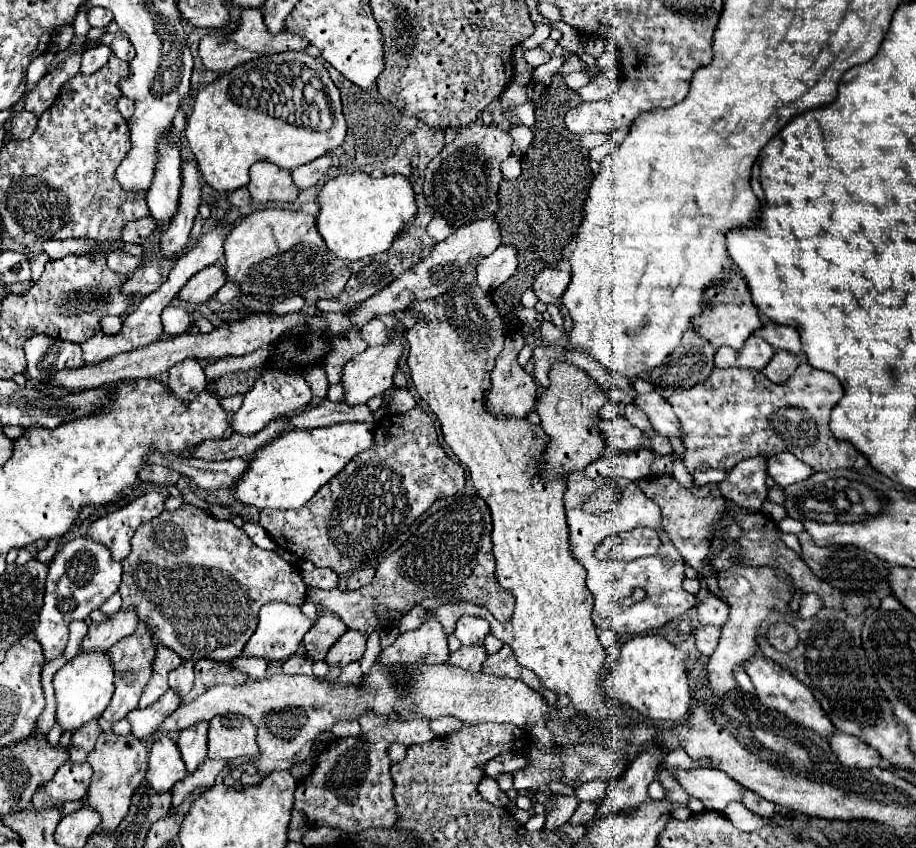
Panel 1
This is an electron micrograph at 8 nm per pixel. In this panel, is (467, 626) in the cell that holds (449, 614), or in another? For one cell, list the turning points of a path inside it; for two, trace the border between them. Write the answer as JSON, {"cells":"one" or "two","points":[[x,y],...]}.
{"cells":"two","points":[[453,634],[456,623],[463,614],[477,615],[478,617],[483,617],[490,624]]}

